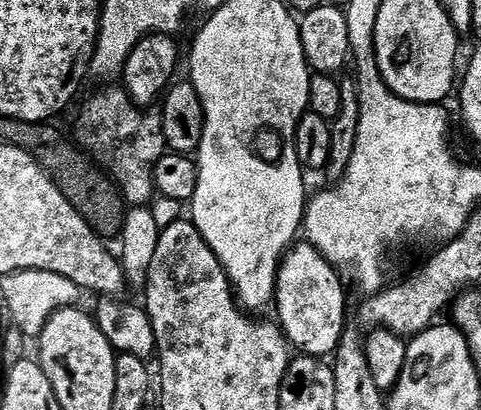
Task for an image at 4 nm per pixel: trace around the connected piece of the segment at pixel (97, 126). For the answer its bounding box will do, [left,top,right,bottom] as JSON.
[72,83,168,207]

